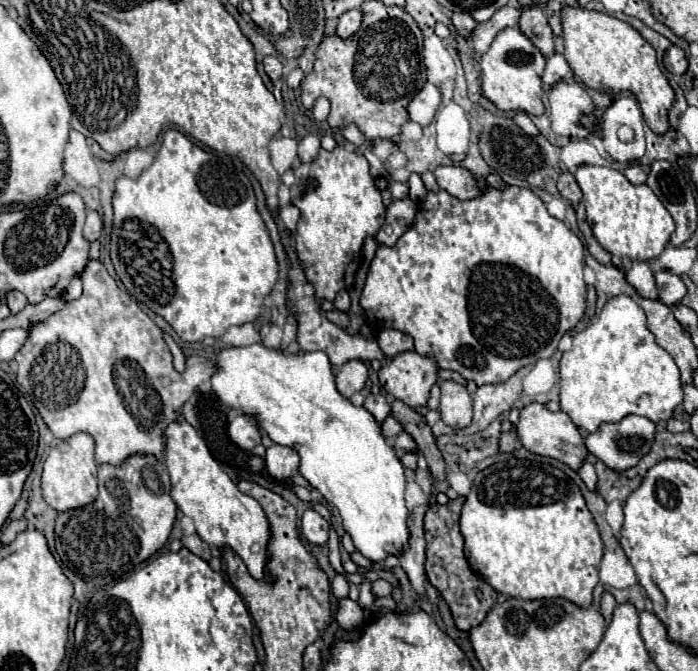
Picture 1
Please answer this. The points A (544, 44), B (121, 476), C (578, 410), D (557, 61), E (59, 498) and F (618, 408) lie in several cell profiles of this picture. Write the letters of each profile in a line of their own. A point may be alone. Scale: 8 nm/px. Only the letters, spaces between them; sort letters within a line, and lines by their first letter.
A
B
C F
D
E

